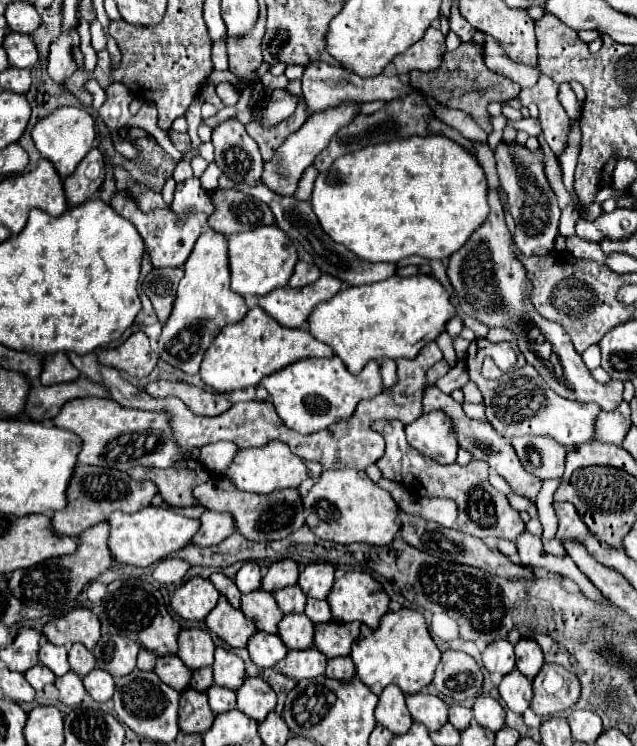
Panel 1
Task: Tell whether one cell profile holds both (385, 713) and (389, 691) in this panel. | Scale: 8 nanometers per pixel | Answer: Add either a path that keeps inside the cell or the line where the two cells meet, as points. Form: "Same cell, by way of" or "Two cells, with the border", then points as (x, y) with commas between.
Same cell, by way of (387, 703)

